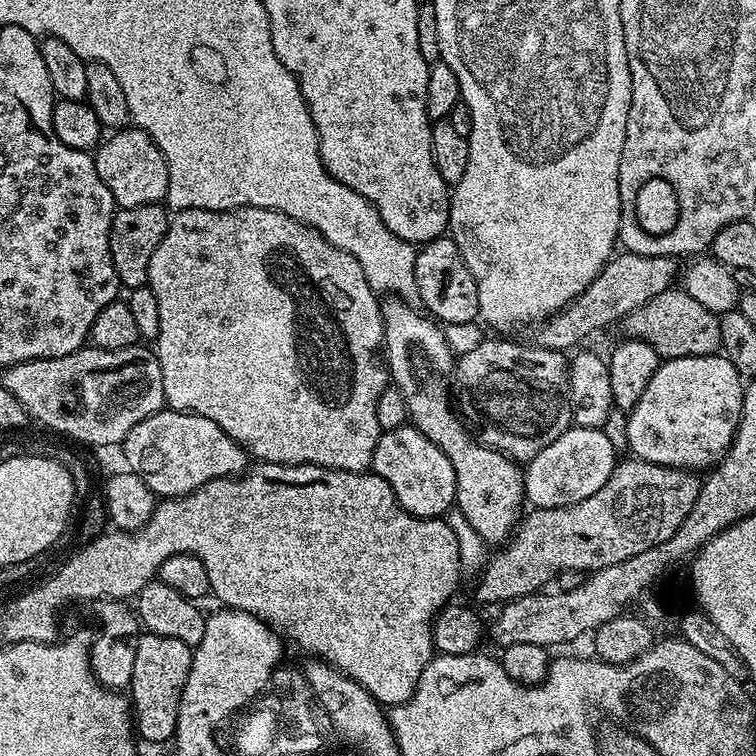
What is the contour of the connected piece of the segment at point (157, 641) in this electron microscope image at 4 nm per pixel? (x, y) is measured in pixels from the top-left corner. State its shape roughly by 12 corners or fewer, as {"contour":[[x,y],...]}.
{"contour":[[145,631],[132,653],[130,707],[139,739],[178,726],[193,645]]}

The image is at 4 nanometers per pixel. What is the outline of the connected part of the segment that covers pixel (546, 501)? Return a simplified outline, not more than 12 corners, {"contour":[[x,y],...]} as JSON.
{"contour":[[569,426],[523,469],[532,508],[582,502],[604,485],[588,460],[617,459],[599,428]]}

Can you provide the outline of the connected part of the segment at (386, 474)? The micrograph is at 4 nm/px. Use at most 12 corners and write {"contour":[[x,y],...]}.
{"contour":[[415,426],[381,432],[371,471],[411,516],[456,503],[450,458]]}

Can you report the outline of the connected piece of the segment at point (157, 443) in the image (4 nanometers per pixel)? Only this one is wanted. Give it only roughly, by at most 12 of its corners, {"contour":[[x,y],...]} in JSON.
{"contour":[[161,410],[126,434],[127,471],[160,498],[241,475],[222,426]]}

